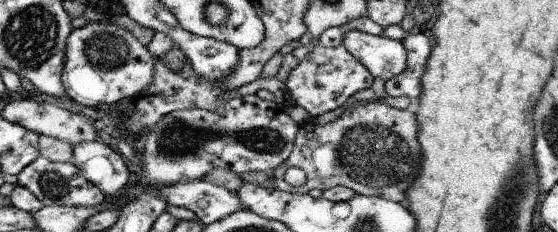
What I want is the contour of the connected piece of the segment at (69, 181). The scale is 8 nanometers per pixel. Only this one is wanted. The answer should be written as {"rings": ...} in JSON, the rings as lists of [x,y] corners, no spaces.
{"rings":[[[38,157],[34,162],[30,162],[24,170],[17,174],[17,184],[28,188],[40,203],[45,206],[95,206],[102,204],[106,200],[105,194],[96,188],[94,184],[88,182],[80,170],[72,162],[57,163],[48,158]]]}

